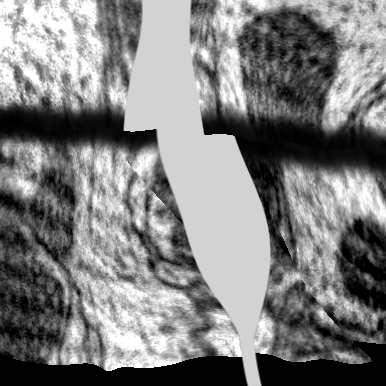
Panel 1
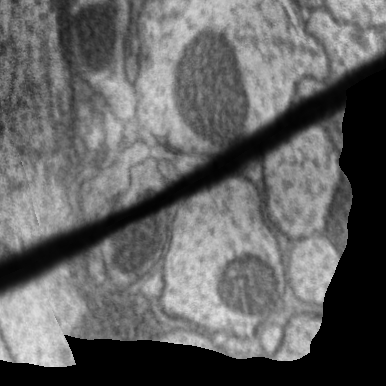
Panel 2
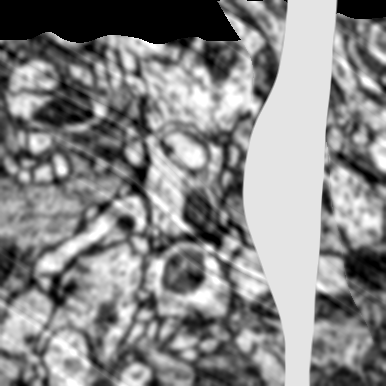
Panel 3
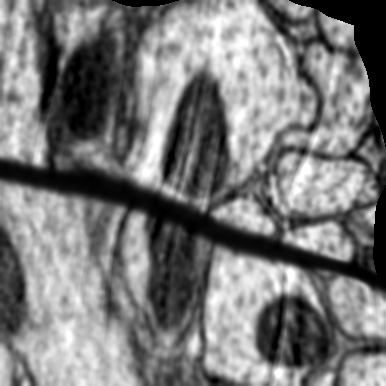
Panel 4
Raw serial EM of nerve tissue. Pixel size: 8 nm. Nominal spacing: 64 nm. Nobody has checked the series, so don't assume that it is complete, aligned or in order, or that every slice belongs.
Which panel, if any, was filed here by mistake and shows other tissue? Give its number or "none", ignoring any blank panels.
3

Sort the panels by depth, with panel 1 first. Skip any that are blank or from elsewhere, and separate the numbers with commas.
1, 4, 2

